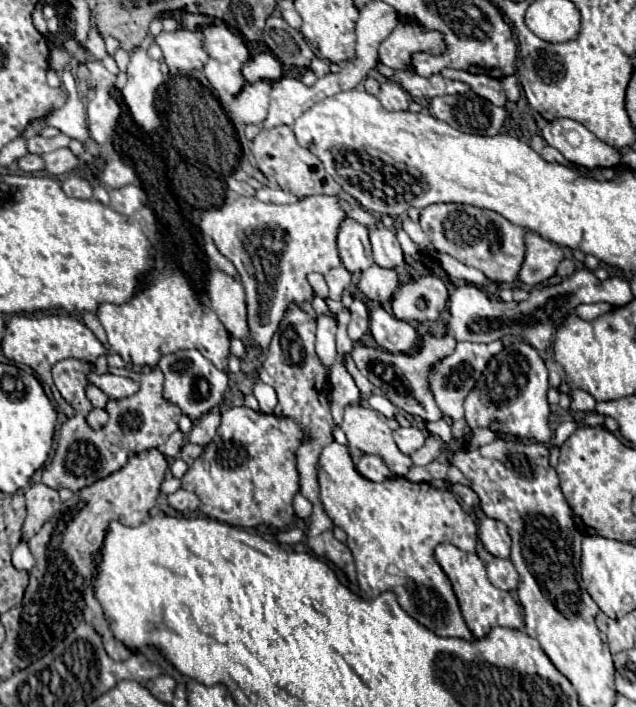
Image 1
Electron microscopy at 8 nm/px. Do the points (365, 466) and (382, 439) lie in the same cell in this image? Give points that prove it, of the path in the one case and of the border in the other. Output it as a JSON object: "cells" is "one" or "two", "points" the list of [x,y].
{"cells":"two","points":[[372,455],[378,455],[378,457],[381,457],[384,460],[384,463],[386,463],[386,465],[390,468],[390,471],[393,473],[393,476]]}

